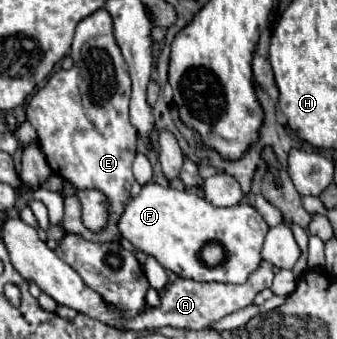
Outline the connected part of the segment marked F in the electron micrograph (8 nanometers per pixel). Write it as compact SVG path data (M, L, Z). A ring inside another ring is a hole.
M147 183L143 185L139 197L131 199L125 205L125 213L119 221L119 231L141 253L153 255L165 269L177 273L179 277L187 277L193 281L245 283L263 261L261 247L269 225L249 203L215 207L195 193ZM213 241L225 247L225 259L219 265L209 267L199 257L199 253L207 243Z

